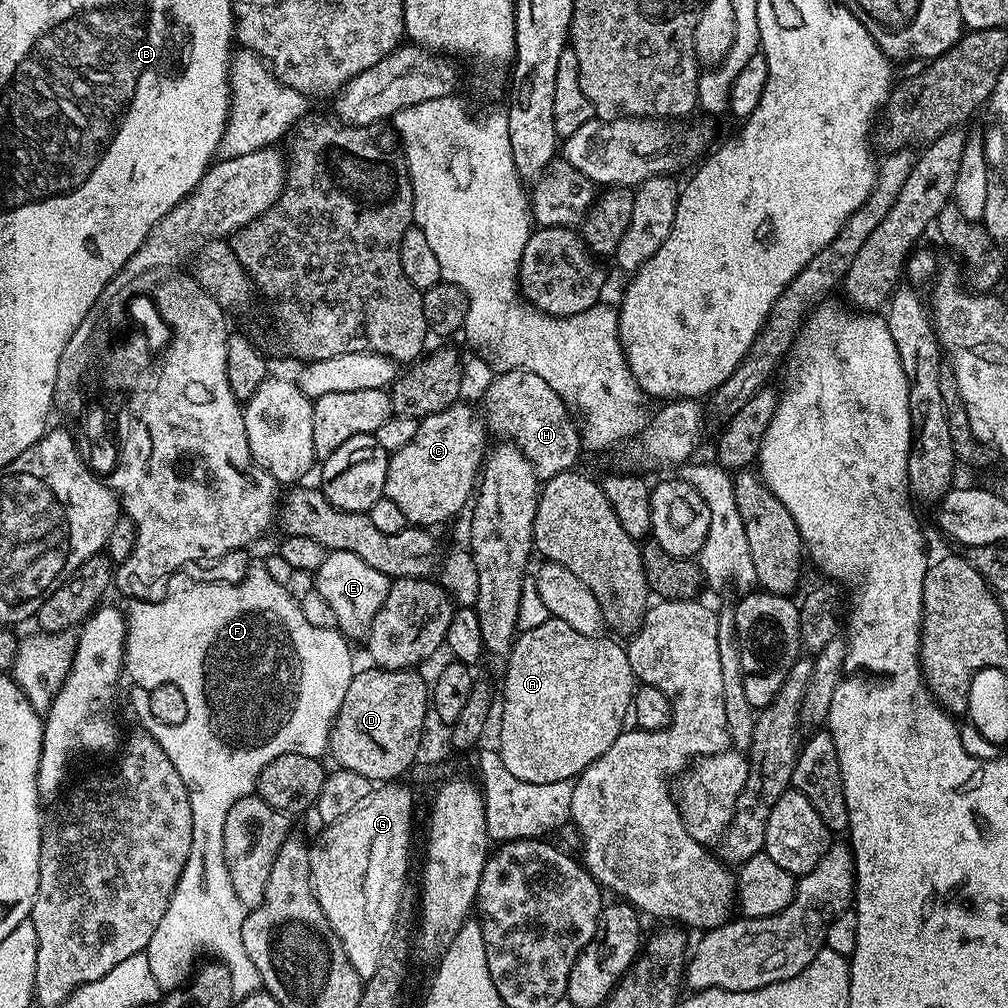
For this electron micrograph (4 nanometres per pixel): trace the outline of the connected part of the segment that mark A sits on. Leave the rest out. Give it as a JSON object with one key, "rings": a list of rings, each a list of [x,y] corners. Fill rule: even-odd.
{"rings":[[[551,618],[542,622],[542,626],[534,626],[534,630],[526,630],[517,635],[512,646],[512,653],[506,658],[508,669],[504,672],[504,709],[500,712],[500,744],[498,744],[498,751],[502,762],[505,763],[506,770],[514,774],[516,778],[532,783],[575,781],[576,777],[585,772],[594,761],[602,758],[602,754],[606,754],[606,750],[610,750],[610,746],[614,746],[614,738],[618,738],[620,733],[625,731],[624,719],[626,721],[629,719],[632,694],[638,687],[638,681],[630,666],[627,647],[623,643],[615,644],[606,637],[607,635],[604,634],[598,636],[578,634],[578,630],[574,630],[574,626],[566,626],[566,622]]]}

